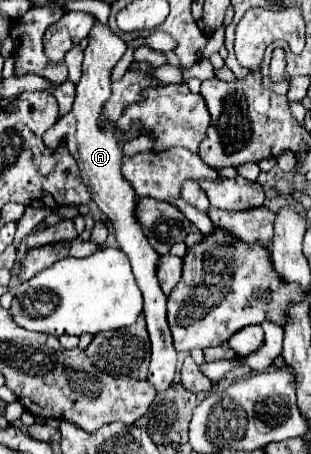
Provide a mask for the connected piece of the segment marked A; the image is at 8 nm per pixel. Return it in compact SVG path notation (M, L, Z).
M95 24L95 28L91 30L91 40L89 46L85 48L85 60L83 60L83 76L81 80L75 84L77 96L73 102L73 108L69 114L65 114L51 130L47 130L43 134L43 142L47 142L47 146L55 148L59 144L59 138L69 138L69 152L73 154L73 158L79 164L81 170L81 178L85 182L85 186L91 190L93 202L107 214L107 218L111 220L113 228L115 228L115 236L119 242L119 248L127 254L137 286L143 294L143 314L147 318L147 330L149 330L149 340L151 340L151 364L149 364L149 376L147 380L155 386L157 392L163 392L175 378L175 370L177 370L177 352L173 348L173 340L171 340L171 330L167 326L167 296L161 292L159 288L159 280L157 280L157 260L159 254L155 250L151 250L151 244L147 242L141 224L135 220L135 192L129 186L129 182L125 182L123 174L121 174L121 156L123 150L113 134L113 130L105 128L101 130L99 124L99 116L103 110L103 102L111 96L111 70L113 66L121 60L121 56L125 54L127 46L125 42L115 36L109 26L103 24Z

